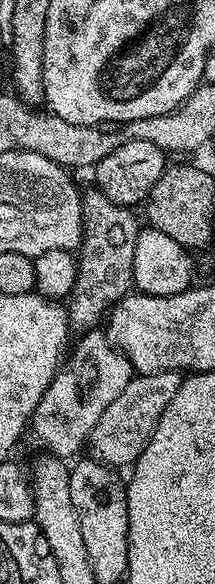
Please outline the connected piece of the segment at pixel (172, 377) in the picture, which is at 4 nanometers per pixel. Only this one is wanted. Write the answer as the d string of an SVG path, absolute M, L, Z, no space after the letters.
M162 369L159 373L143 373L136 375L116 395L114 402L100 415L100 423L90 432L89 448L94 448L93 456L111 467L133 466L136 459L148 447L148 439L156 431L156 423L160 423L160 415L164 415L164 407L172 403L176 391L180 391L183 374L177 369Z

